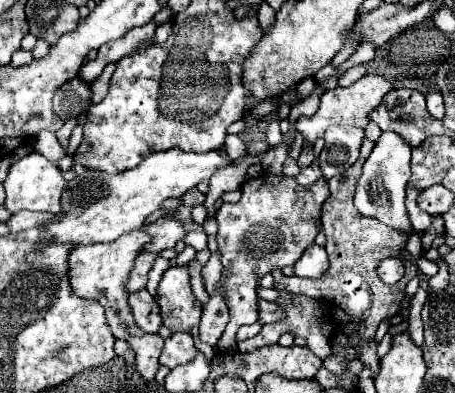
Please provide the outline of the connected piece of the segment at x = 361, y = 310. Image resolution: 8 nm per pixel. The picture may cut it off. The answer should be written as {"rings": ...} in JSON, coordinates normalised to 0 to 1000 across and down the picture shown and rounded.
{"rings":[[[789,399],[780,420],[771,420],[758,440],[727,450],[723,455],[723,481],[727,496],[710,517],[705,537],[705,567],[710,567],[710,593],[719,598],[719,649],[723,649],[723,684],[710,705],[701,710],[662,707],[653,702],[622,705],[618,720],[604,720],[604,735],[618,740],[640,740],[640,746],[666,746],[679,756],[697,756],[710,766],[727,766],[732,776],[749,781],[767,802],[776,802],[785,817],[802,822],[811,832],[811,858],[824,852],[833,822],[855,807],[877,796],[881,786],[881,761],[890,756],[890,725],[916,700],[916,677],[890,659],[890,705],[868,720],[868,725],[846,725],[829,695],[829,679],[842,659],[851,654],[886,654],[886,634],[895,623],[899,593],[873,588],[864,578],[842,573],[829,557],[798,552],[785,542],[776,522],[776,496],[780,496],[780,471],[793,450],[802,405]]]}

